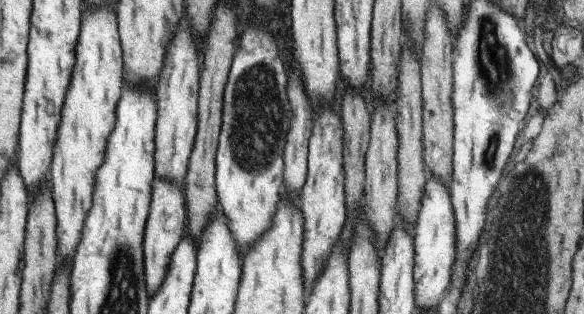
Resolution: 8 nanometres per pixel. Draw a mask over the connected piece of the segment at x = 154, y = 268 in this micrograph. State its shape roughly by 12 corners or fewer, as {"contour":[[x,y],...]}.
{"contour":[[151,184],[144,231],[145,291],[162,284],[184,234],[182,190]]}

